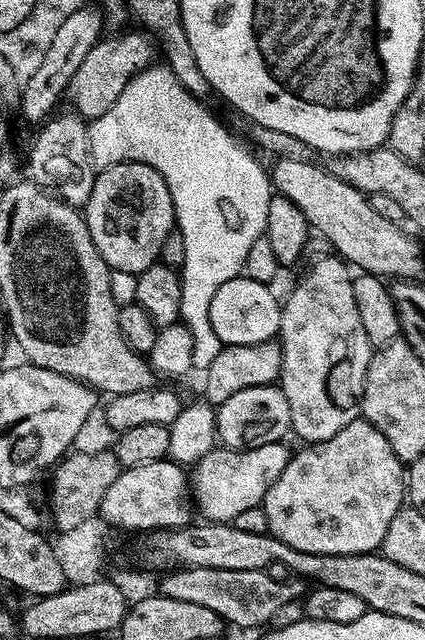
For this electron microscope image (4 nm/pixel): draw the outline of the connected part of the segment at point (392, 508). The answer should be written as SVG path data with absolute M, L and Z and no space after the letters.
M361 417L350 421L350 425L334 433L334 437L301 448L297 455L295 452L289 458L286 469L282 469L282 477L270 485L264 498L262 506L270 534L290 545L290 549L311 555L371 555L379 552L394 513L406 503L406 467L394 449L390 449L390 441Z

